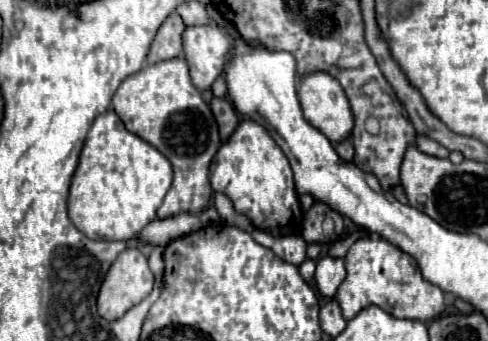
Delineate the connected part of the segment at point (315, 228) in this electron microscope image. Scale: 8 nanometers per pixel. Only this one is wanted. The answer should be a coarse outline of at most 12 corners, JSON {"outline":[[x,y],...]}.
{"outline":[[324,203],[304,215],[302,237],[310,243],[326,243],[324,217],[332,217],[336,235],[344,231],[344,217]]}

